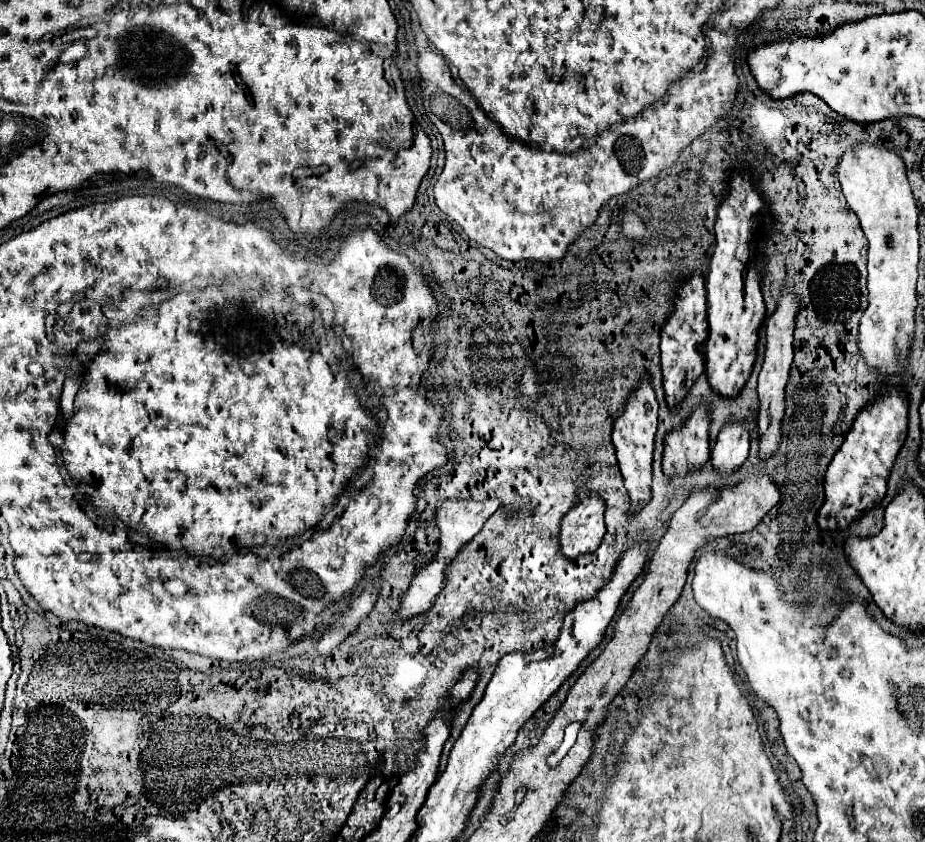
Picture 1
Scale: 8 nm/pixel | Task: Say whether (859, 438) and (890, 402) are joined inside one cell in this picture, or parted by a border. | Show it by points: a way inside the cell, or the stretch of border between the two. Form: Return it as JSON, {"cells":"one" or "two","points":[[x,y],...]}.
{"cells":"one","points":[[870,439]]}

